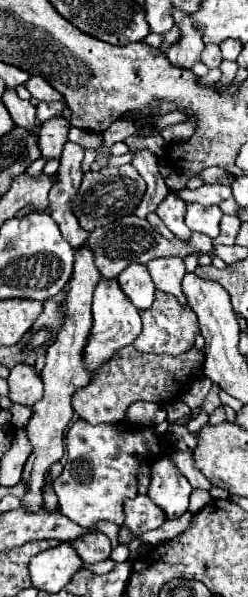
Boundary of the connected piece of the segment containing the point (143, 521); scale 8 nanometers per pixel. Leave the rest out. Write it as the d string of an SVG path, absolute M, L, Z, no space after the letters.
M138 495L134 499L126 499L124 501L124 527L134 535L134 539L128 545L131 553L129 560L137 558L138 547L142 545L142 539L138 539L138 535L146 533L146 531L152 531L152 529L158 529L166 517L164 517L164 511L160 511L160 507L156 507L148 495Z

